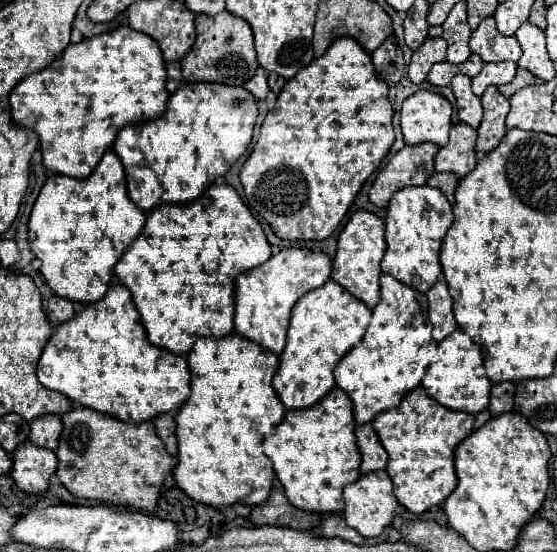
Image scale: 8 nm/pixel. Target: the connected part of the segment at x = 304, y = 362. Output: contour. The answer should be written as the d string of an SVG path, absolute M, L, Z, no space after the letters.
M334 280L298 300L290 318L288 342L280 354L280 368L274 376L274 390L288 410L314 406L336 386L336 364L362 340L370 320L372 310Z

